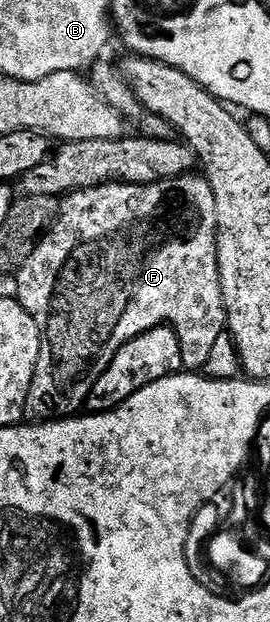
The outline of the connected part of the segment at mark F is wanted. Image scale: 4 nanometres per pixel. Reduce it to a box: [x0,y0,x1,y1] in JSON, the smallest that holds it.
[16,172,227,423]

